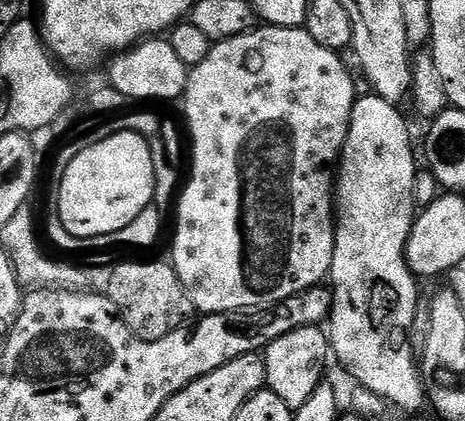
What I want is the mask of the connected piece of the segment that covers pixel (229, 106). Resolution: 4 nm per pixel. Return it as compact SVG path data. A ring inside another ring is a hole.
M269 24L257 25L255 28L243 30L240 34L234 34L229 38L221 38L210 48L208 55L205 56L196 66L191 67L188 71L188 83L184 86L182 95L182 103L184 102L184 114L188 117L188 134L192 137L192 175L188 178L188 183L183 183L182 189L178 194L178 201L175 203L176 210L176 235L172 238L172 255L170 261L173 268L176 269L178 280L182 284L182 288L188 293L188 301L193 307L200 309L201 315L205 314L224 314L227 310L241 310L247 306L254 304L264 304L265 302L275 299L280 295L299 294L302 290L308 290L309 287L321 283L327 279L332 273L332 261L334 260L334 244L336 243L336 219L334 217L334 167L337 165L340 149L344 146L346 140L346 132L348 124L352 119L352 106L357 100L358 91L352 83L352 74L344 67L344 62L339 53L330 48L326 48L314 40L314 36L310 36L308 31L303 28L294 26L271 26Z

